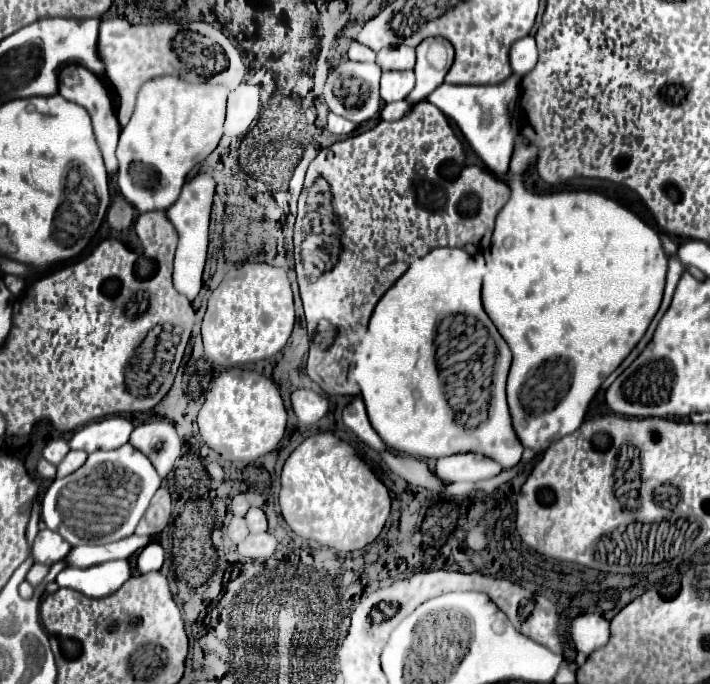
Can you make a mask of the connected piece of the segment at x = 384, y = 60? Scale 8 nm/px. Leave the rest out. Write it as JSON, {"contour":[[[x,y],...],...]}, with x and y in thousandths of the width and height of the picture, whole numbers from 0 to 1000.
{"contour":[[[572,66],[544,69],[532,75],[530,92],[538,98],[538,104],[575,104],[586,92],[586,77],[580,69]]]}

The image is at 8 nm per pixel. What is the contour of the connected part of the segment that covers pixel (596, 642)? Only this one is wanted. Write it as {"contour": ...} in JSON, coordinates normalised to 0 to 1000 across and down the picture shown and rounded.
{"contour":[[[820,896],[803,908],[800,928],[803,928],[811,952],[831,958],[834,952],[839,952],[856,940],[859,911],[845,899]]]}

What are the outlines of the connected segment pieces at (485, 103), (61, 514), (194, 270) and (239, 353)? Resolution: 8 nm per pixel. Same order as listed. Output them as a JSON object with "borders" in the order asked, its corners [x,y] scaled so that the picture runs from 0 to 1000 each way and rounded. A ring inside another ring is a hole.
{"borders":[[[[721,110],[718,115],[713,115],[713,121],[707,121],[701,127],[628,124],[628,121],[623,121],[603,142],[603,148],[608,154],[614,154],[628,171],[634,171],[645,183],[654,203],[659,206],[665,221],[676,230],[682,244],[690,247],[690,253],[696,253],[701,259],[707,259],[715,250],[724,203],[727,203],[727,194],[730,194],[724,168],[718,168],[718,162],[724,162],[727,142],[732,136],[730,127],[732,127],[732,115],[727,110]],[[679,165],[687,165],[690,180],[679,177]]],[[[183,648],[161,659],[132,659],[110,689],[79,700],[68,712],[59,727],[59,759],[68,773],[85,779],[101,800],[158,794],[189,779],[225,709],[228,700],[211,671],[206,671],[206,665],[200,665]],[[132,738],[144,738],[144,744],[158,750],[166,744],[166,756],[130,756],[127,750]]],[[[279,253],[270,265],[265,265],[256,273],[256,282],[251,288],[251,294],[234,308],[237,320],[242,323],[242,329],[251,338],[251,382],[256,382],[254,390],[245,390],[245,402],[248,402],[248,425],[262,431],[268,440],[279,431],[282,420],[285,420],[285,396],[287,396],[287,382],[290,382],[290,364],[293,364],[293,332],[296,332],[296,308],[299,308],[299,288],[301,288],[301,276],[304,276],[304,265],[299,262],[299,256],[293,253]],[[259,355],[265,355],[259,361]],[[259,376],[262,376],[262,387],[259,387]]],[[[344,385],[321,396],[293,437],[285,469],[290,525],[301,537],[332,537],[377,525],[403,504],[414,469],[414,437],[403,396],[377,385]],[[375,463],[380,463],[377,472]]]]}

